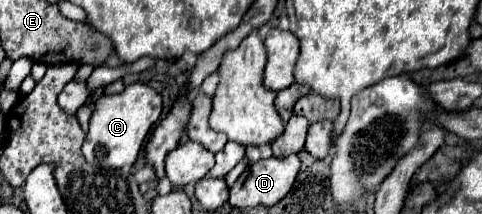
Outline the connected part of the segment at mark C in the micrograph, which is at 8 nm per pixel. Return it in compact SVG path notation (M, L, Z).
M144 83L126 85L122 93L102 95L96 99L90 115L90 129L82 145L82 153L88 163L100 167L132 167L144 147L144 141L162 115L162 97Z

